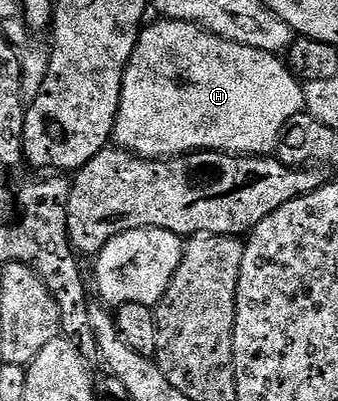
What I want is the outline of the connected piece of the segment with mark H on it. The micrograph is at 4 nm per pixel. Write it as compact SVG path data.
M166 17L159 20L161 21L151 26L148 24L142 28L141 34L137 39L135 51L132 52L132 57L125 68L119 111L116 113L116 123L114 125L114 142L122 149L150 159L164 159L180 156L182 153L204 152L205 150L236 153L244 156L268 156L272 154L277 145L280 144L280 136L287 119L291 119L306 110L304 86L290 72L286 62L276 54L260 51L259 48L247 47L245 44L237 44L234 41L215 36L192 21L175 20Z

